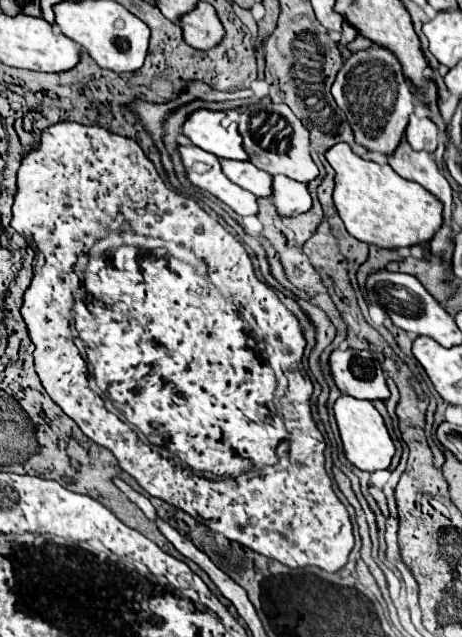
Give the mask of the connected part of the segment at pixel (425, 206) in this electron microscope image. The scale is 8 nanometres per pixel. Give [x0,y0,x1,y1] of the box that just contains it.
[326,144,442,248]

